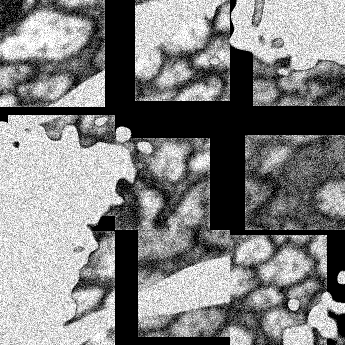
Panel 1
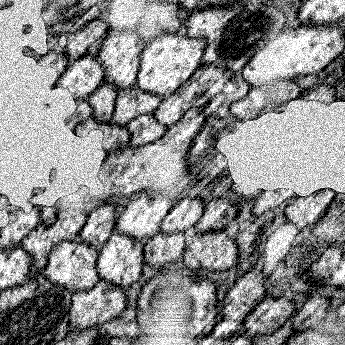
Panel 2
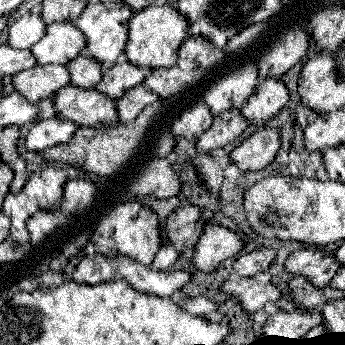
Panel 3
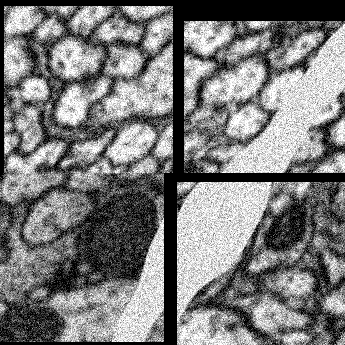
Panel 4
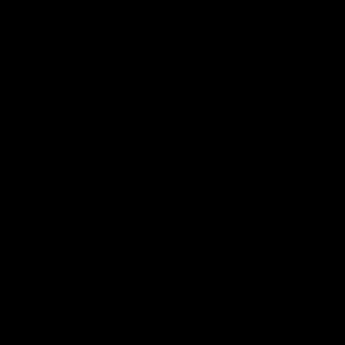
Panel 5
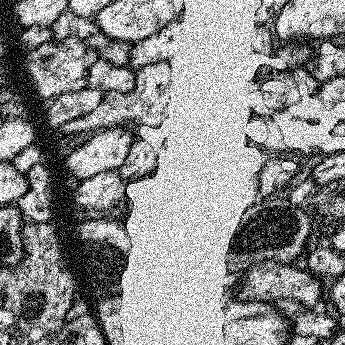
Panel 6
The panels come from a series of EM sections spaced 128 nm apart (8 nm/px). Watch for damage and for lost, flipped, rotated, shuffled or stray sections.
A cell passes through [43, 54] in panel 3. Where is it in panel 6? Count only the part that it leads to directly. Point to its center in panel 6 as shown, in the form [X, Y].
[45, 5]

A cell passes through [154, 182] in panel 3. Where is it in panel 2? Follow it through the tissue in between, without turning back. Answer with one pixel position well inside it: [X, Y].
[215, 252]

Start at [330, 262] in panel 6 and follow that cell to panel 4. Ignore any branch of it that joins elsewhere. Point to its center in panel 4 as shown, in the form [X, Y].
[334, 267]

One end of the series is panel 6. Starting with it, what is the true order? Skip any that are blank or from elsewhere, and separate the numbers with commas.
6, 4, 1, 2, 3

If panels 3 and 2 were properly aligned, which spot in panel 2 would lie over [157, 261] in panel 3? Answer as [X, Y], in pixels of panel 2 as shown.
[204, 342]

